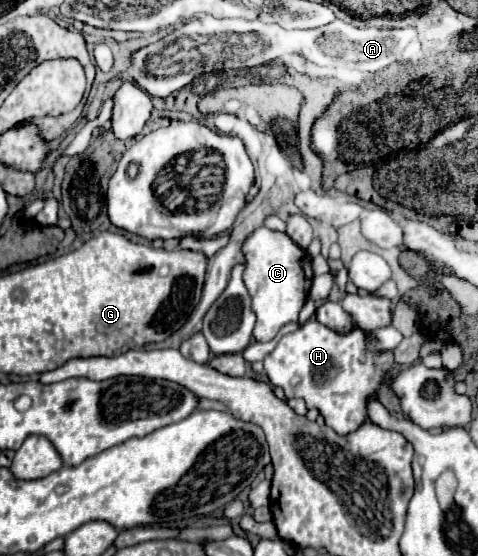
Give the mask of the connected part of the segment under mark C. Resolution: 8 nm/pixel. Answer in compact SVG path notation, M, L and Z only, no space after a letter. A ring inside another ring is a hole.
M258 228L250 238L244 240L244 284L252 296L252 310L256 312L254 338L258 342L272 340L278 330L288 322L298 322L298 312L306 302L312 284L312 266L306 250L296 246L284 232L270 228Z

